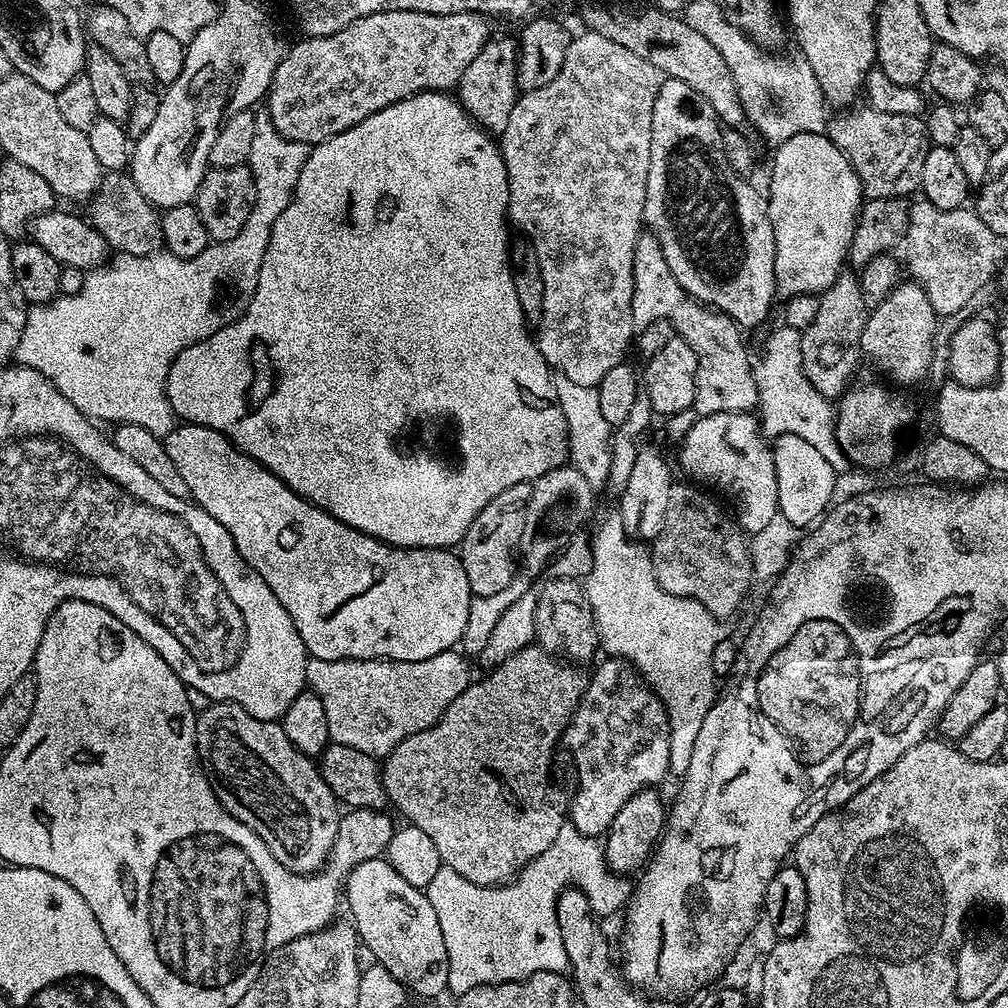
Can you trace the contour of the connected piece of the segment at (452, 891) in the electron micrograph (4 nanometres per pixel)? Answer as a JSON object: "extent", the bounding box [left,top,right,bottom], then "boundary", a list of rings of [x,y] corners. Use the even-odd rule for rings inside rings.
{"extent":[426,822,633,997],"boundary":[[[566,822],[558,830],[558,838],[538,854],[530,863],[509,880],[508,883],[487,888],[478,886],[462,874],[441,867],[438,874],[430,881],[426,895],[430,906],[434,906],[434,914],[438,914],[438,926],[442,926],[442,938],[446,938],[446,954],[448,955],[448,992],[453,997],[466,994],[478,986],[501,984],[511,980],[524,980],[539,972],[563,973],[569,967],[566,946],[562,944],[562,934],[556,917],[556,903],[565,888],[578,888],[590,902],[597,917],[612,916],[628,903],[632,895],[633,885],[627,884],[623,875],[617,874],[608,867],[604,856],[604,845],[597,837],[584,836]]]}

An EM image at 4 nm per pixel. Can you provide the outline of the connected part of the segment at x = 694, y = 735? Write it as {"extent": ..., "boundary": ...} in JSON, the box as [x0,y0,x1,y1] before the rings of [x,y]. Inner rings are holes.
{"extent":[582,514,726,778],"boundary":[[[618,514],[608,516],[596,528],[596,533],[591,533],[590,543],[592,545],[592,565],[590,570],[582,577],[582,587],[584,589],[584,599],[588,601],[588,605],[592,607],[592,619],[596,621],[596,633],[600,635],[600,648],[603,649],[609,657],[619,658],[628,661],[641,676],[644,677],[645,684],[655,692],[658,699],[664,704],[664,709],[668,711],[668,737],[670,738],[670,762],[668,763],[671,775],[676,778],[683,777],[684,771],[690,766],[690,754],[694,754],[694,741],[698,738],[698,729],[702,727],[702,721],[705,720],[706,714],[710,710],[710,706],[716,701],[718,695],[718,677],[712,669],[712,659],[714,658],[714,646],[718,646],[720,640],[725,639],[726,632],[719,619],[710,614],[710,610],[706,610],[706,606],[702,606],[698,602],[694,602],[690,598],[682,598],[670,594],[666,590],[662,590],[662,586],[658,586],[658,578],[654,574],[654,566],[652,565],[652,554],[649,545],[644,542],[637,542],[626,534],[626,530],[622,526],[622,518]]]}

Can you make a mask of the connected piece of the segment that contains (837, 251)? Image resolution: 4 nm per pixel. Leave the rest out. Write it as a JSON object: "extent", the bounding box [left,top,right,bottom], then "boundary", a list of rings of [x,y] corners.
{"extent":[766,132,862,297],"boundary":[[[803,132],[794,134],[786,142],[775,145],[776,157],[772,160],[772,181],[766,188],[768,213],[774,226],[776,257],[774,258],[774,278],[776,291],[781,297],[819,294],[841,275],[848,259],[848,247],[854,238],[856,217],[862,207],[862,193],[858,174],[850,166],[846,154],[826,134]]]}

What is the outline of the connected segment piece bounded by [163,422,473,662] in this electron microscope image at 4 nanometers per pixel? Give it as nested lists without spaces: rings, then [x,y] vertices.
[[[184,422],[170,435],[163,437],[163,441],[170,462],[174,462],[178,474],[182,474],[182,478],[186,481],[189,497],[199,504],[202,510],[206,510],[206,514],[210,514],[215,520],[222,522],[222,526],[226,526],[226,530],[234,538],[234,546],[238,546],[238,554],[242,554],[242,558],[246,558],[248,565],[264,579],[266,586],[274,590],[274,598],[278,598],[278,602],[286,606],[286,614],[290,614],[309,657],[318,660],[418,662],[422,658],[434,658],[434,654],[453,651],[461,643],[473,594],[470,590],[470,582],[466,578],[466,570],[462,570],[462,562],[455,551],[447,548],[397,548],[394,544],[377,540],[375,536],[368,536],[365,532],[354,530],[354,526],[346,526],[346,522],[334,518],[326,510],[302,499],[297,492],[290,490],[290,486],[286,486],[286,482],[282,482],[270,470],[266,470],[266,466],[262,466],[254,458],[235,448],[228,437],[213,428]]]

